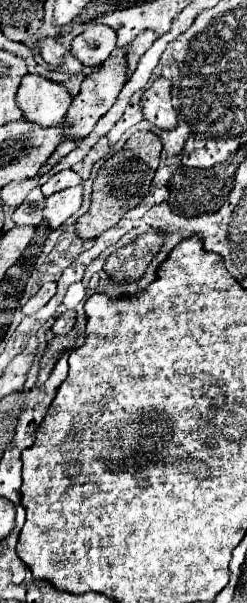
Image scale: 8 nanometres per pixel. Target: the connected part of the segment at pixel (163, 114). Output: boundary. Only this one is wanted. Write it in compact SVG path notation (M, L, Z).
M160 76L154 84L142 94L140 106L146 120L156 124L160 130L172 130L176 126L176 112L170 100L170 80Z

